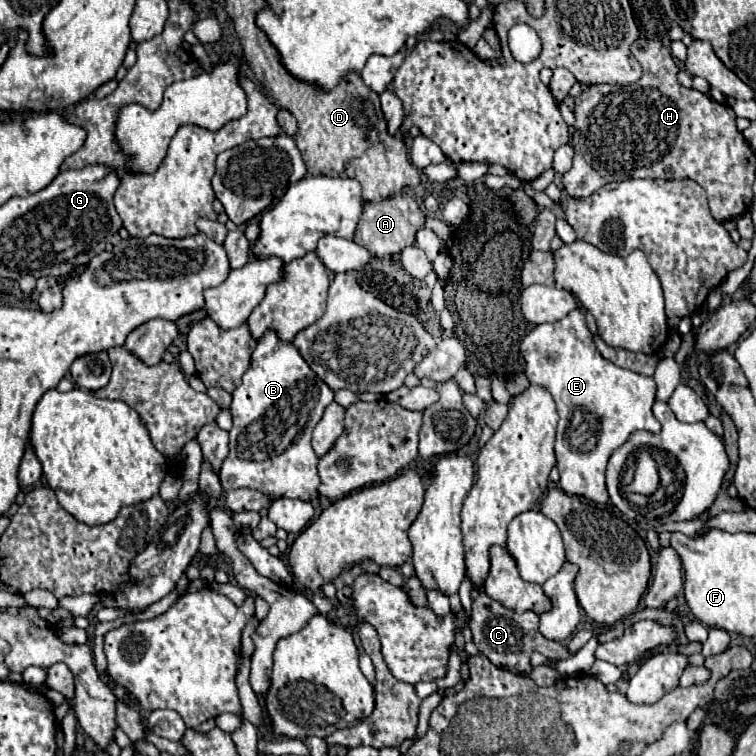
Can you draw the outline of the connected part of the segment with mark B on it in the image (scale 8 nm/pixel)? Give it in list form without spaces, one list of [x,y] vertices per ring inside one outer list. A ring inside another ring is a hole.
[[[267,332],[259,342],[251,356],[251,366],[243,374],[241,386],[233,390],[231,414],[233,428],[229,430],[229,456],[225,458],[219,480],[223,490],[239,490],[249,488],[269,496],[271,500],[279,498],[299,498],[305,502],[317,502],[321,494],[317,488],[321,486],[321,478],[317,476],[317,454],[311,446],[311,434],[321,420],[325,408],[333,402],[333,390],[307,366],[293,344],[283,344],[275,332]]]

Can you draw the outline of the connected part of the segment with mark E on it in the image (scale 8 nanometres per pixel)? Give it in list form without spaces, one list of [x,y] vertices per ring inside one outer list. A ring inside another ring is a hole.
[[[575,308],[553,324],[535,326],[521,342],[521,354],[531,384],[545,386],[557,402],[559,426],[555,454],[561,472],[559,486],[567,494],[606,505],[609,494],[605,490],[605,466],[609,456],[621,448],[633,432],[645,430],[657,434],[661,430],[661,424],[651,412],[657,392],[655,380],[605,360],[595,348],[581,308]],[[585,414],[595,420],[589,422]]]

